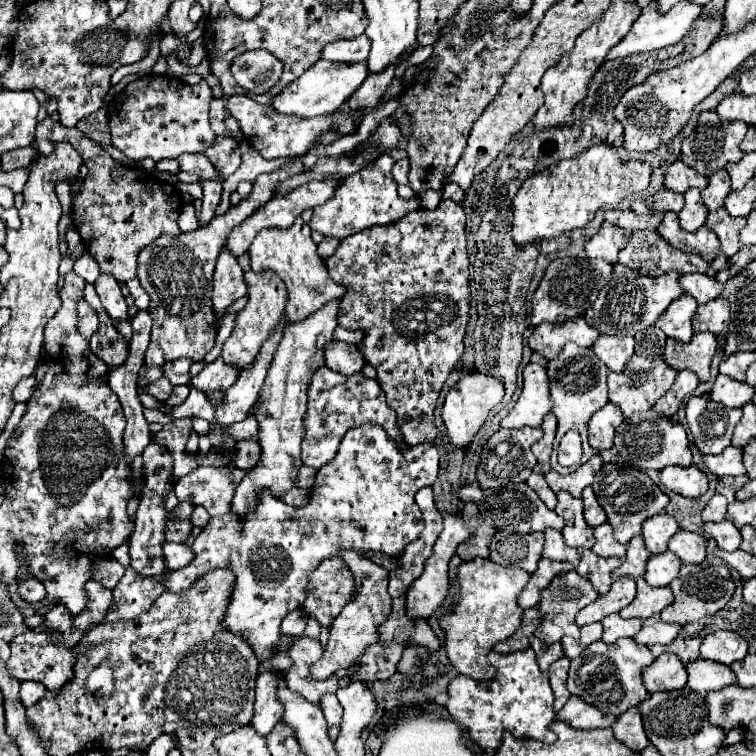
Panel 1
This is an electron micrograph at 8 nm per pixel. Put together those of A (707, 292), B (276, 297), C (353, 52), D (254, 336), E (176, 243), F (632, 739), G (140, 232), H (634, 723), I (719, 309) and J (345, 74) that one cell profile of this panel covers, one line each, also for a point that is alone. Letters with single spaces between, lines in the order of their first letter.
A
B D
C
E
F H
G
I
J

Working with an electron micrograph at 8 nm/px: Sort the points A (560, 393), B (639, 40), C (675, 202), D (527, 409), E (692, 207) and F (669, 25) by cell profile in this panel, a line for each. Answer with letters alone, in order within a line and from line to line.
A
B F
C
D
E

